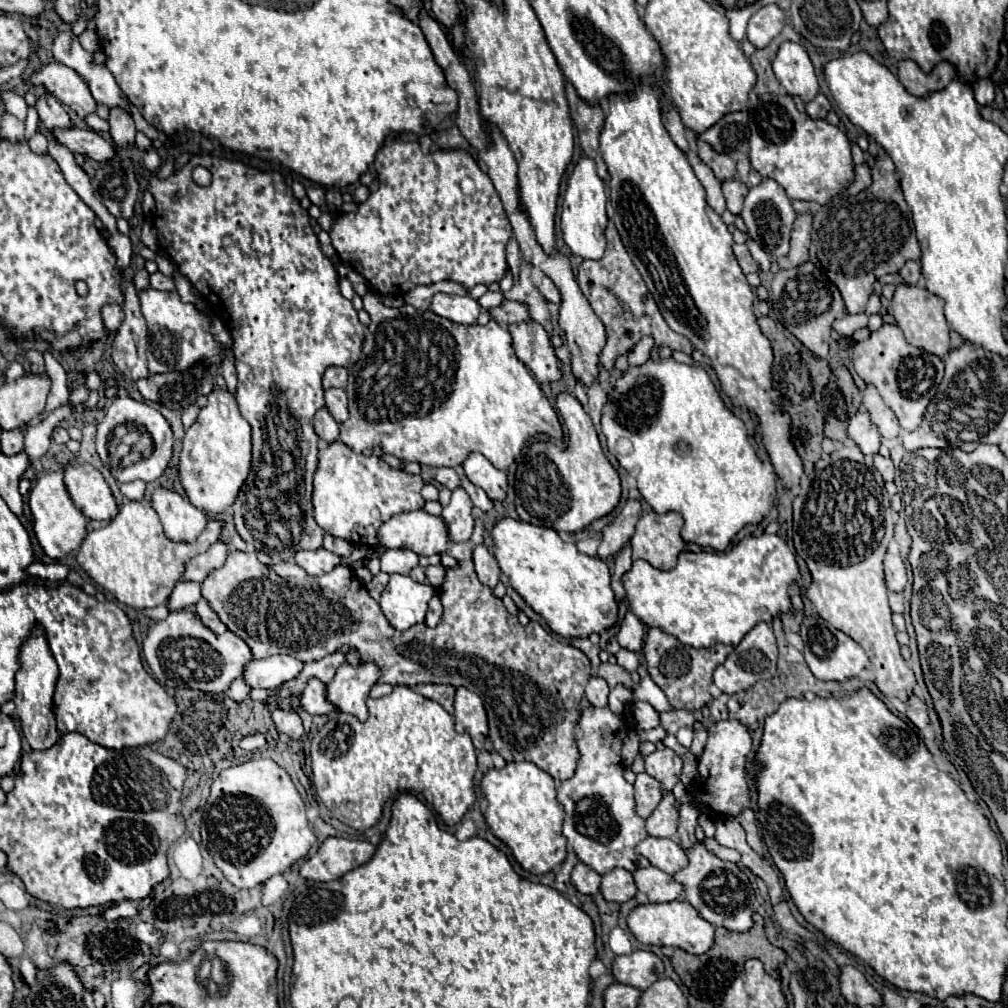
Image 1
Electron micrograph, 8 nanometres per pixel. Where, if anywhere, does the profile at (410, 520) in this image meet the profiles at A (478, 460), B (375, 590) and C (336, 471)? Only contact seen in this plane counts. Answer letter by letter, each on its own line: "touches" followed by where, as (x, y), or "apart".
A: apart
B: apart
C: touches (389, 519)

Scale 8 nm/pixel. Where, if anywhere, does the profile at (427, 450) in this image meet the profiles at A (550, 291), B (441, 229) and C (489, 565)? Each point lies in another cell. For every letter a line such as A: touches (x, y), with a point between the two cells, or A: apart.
A: apart
B: touches (377, 292)
C: apart

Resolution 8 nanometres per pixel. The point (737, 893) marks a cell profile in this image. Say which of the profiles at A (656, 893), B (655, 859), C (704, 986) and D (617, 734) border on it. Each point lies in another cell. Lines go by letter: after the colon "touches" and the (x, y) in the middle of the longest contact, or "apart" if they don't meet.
A: touches (680, 884)
B: touches (686, 863)
C: touches (738, 931)
D: apart

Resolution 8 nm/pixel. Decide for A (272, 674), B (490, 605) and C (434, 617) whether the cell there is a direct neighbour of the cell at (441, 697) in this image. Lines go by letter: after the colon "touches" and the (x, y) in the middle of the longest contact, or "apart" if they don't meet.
A: apart
B: touches (434, 683)
C: apart

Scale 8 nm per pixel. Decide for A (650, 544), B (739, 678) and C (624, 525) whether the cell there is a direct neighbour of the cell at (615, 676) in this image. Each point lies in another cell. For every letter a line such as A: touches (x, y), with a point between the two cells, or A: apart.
A: apart
B: apart
C: apart

